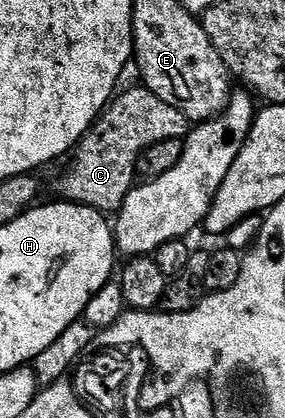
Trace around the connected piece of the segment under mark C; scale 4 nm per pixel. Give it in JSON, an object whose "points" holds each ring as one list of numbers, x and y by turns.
{"points":[[144,86,137,87,122,97,119,95,111,99,94,127,78,141,72,152,74,161,70,169,58,180,63,201,83,204,103,214,117,213,130,189,135,187,134,167,142,151,165,140,181,141,187,135,188,121,184,113,176,110,176,106,168,106,168,102,156,98,156,94]]}

